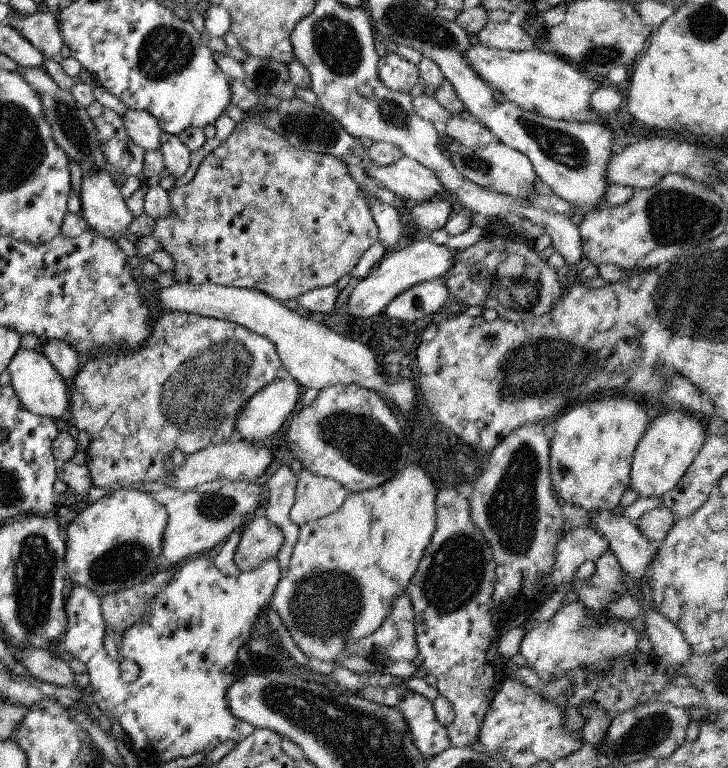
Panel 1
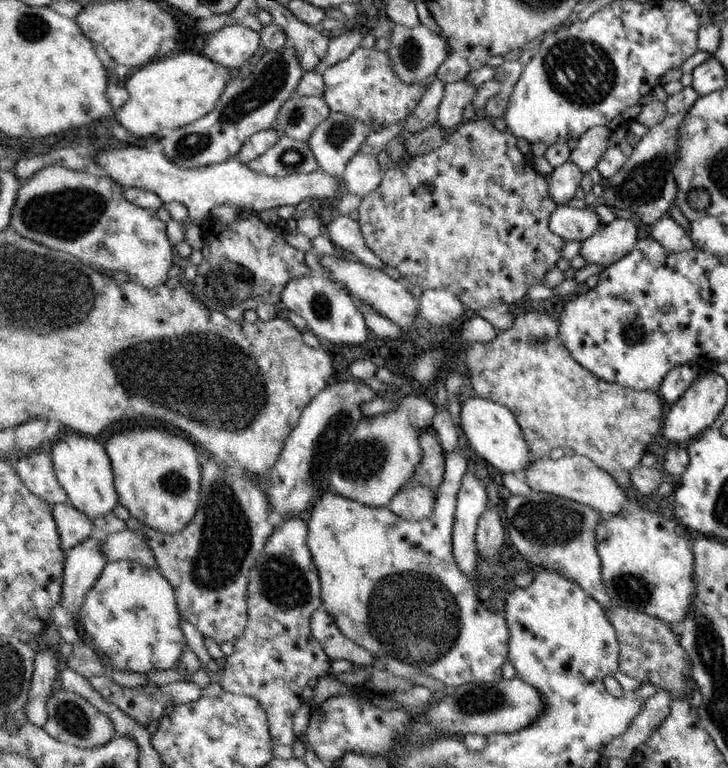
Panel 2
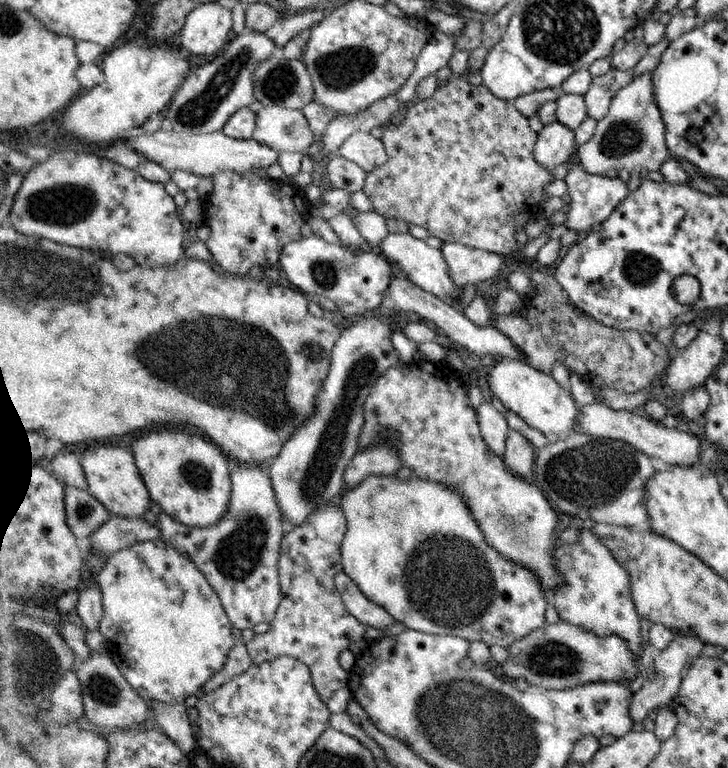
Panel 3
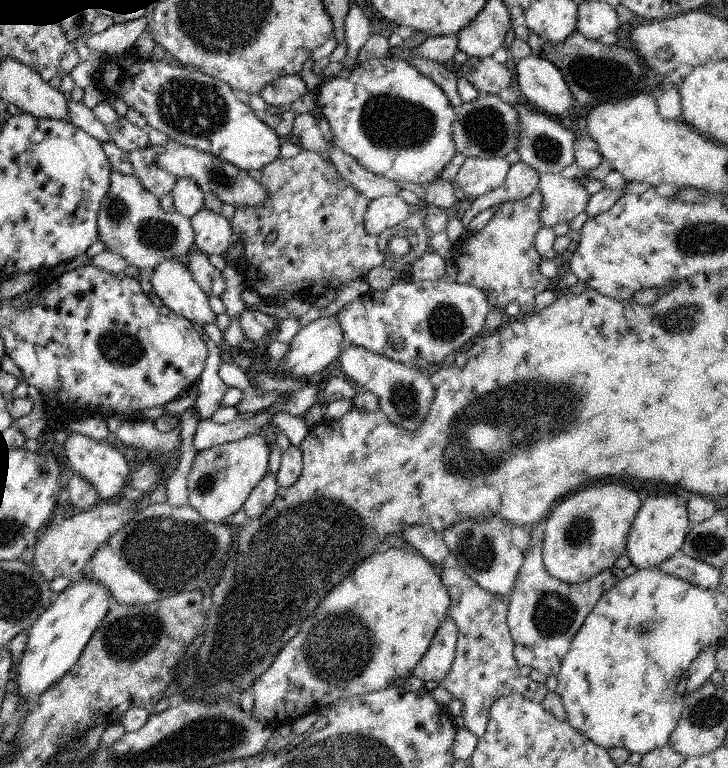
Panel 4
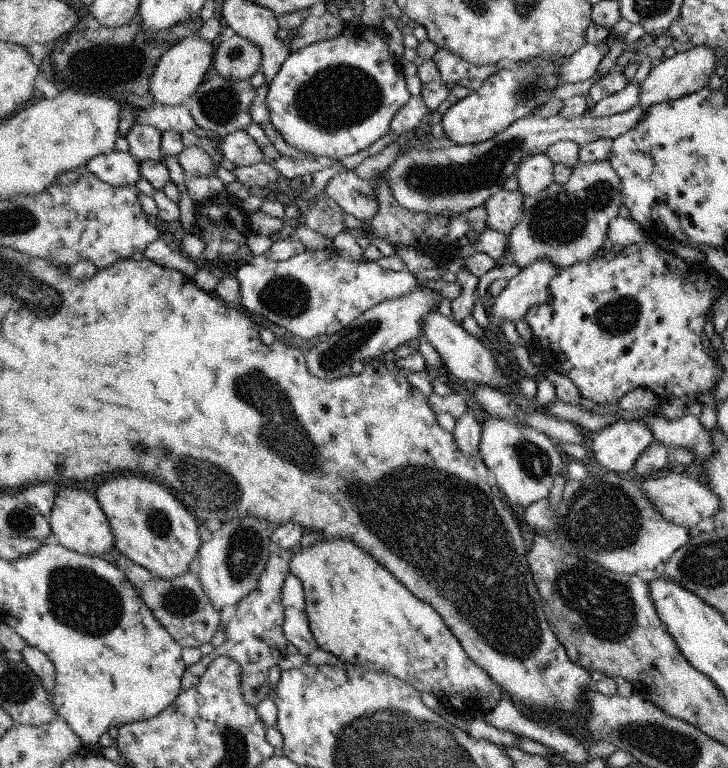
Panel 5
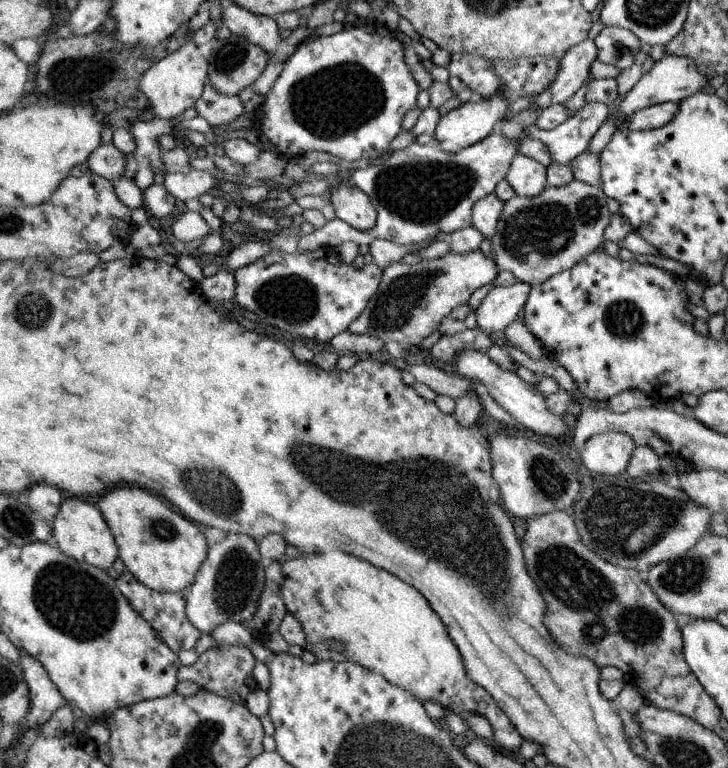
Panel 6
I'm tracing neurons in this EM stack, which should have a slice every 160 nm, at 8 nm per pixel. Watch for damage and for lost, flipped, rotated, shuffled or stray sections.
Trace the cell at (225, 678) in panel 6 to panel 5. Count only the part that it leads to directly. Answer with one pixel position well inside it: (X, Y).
(254, 638)

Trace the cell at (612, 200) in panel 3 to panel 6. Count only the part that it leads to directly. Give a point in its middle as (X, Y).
(503, 306)

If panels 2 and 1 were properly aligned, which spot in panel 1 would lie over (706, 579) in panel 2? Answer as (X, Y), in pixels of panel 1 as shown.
(33, 566)

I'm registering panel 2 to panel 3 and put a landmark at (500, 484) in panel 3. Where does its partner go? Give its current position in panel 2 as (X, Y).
(473, 529)

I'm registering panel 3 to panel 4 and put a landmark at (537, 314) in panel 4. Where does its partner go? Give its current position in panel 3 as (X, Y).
(224, 270)

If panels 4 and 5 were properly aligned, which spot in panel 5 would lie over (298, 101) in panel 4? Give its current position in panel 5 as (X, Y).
(432, 73)

